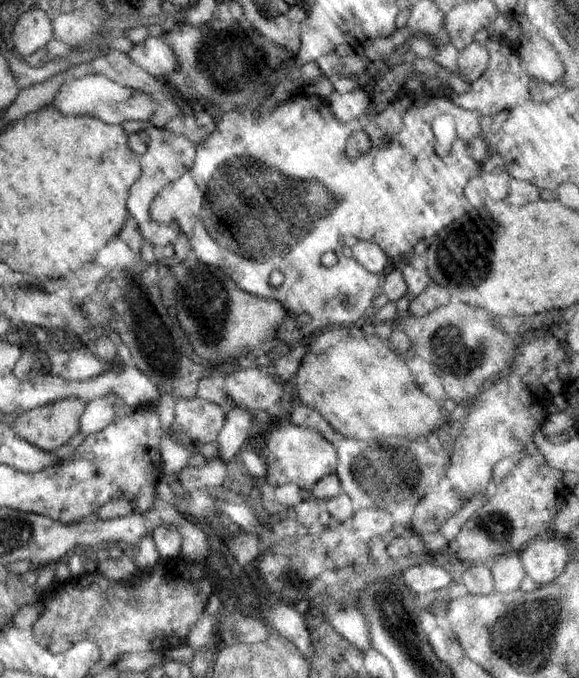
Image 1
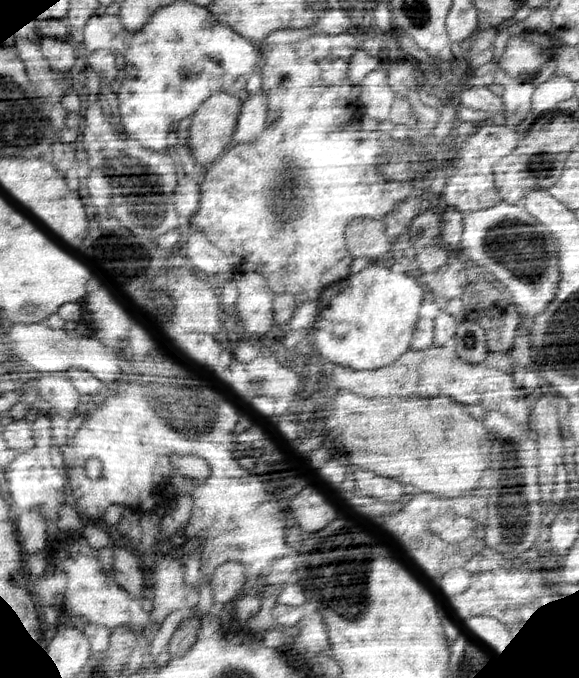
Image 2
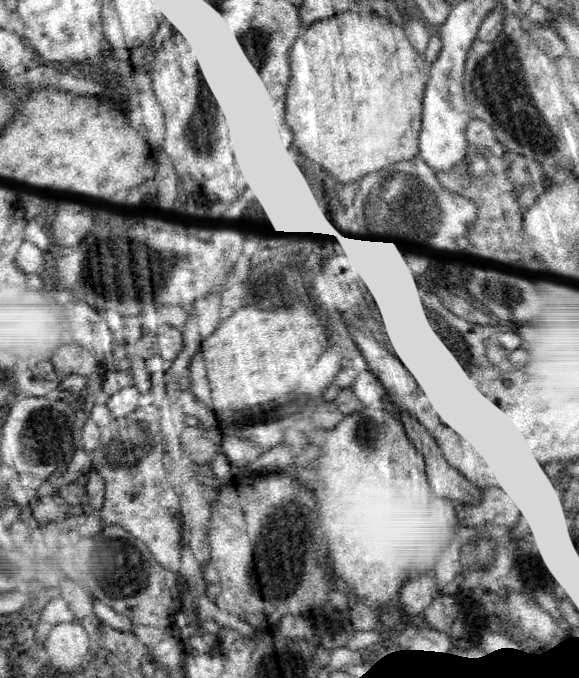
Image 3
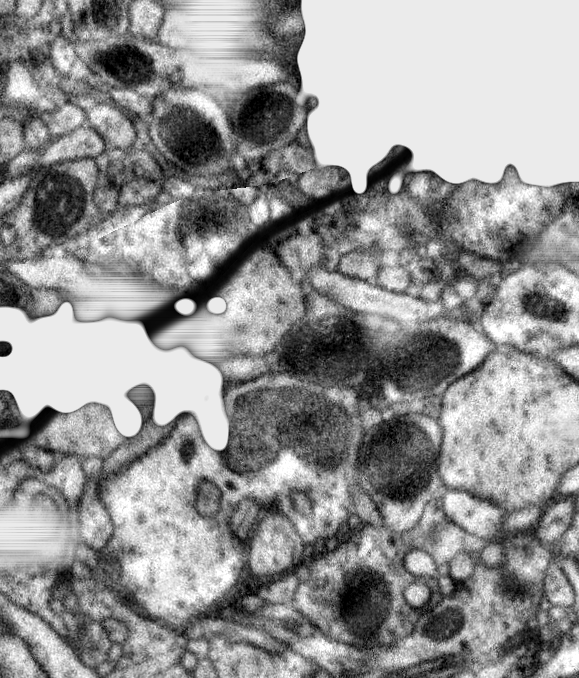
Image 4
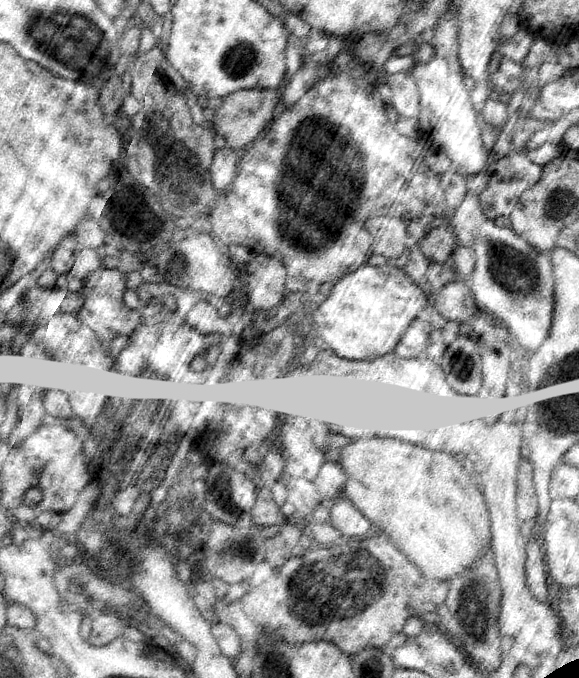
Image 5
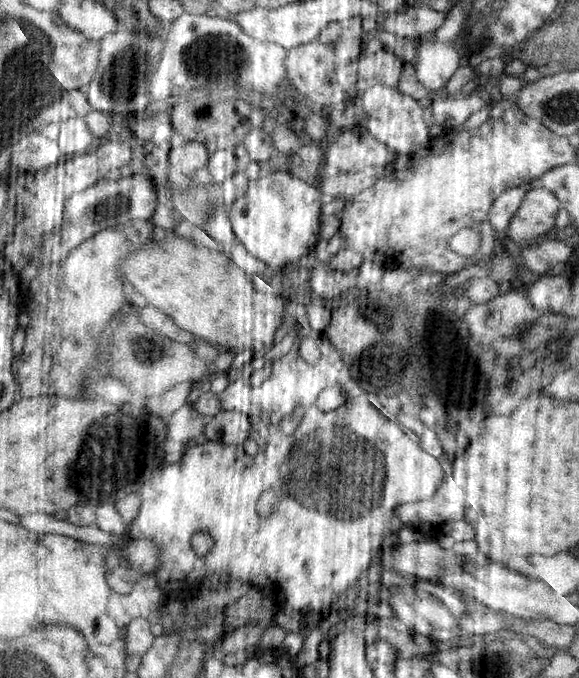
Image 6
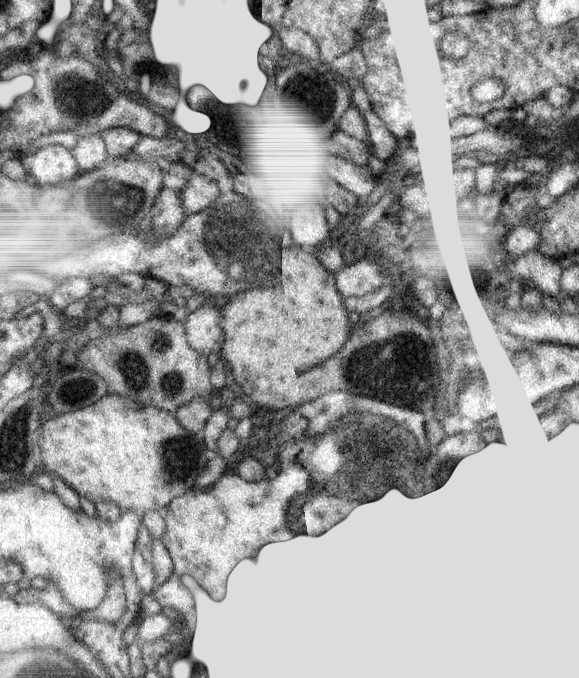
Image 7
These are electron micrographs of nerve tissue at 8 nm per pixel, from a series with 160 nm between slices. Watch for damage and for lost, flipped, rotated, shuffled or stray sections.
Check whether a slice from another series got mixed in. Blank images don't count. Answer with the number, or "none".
none

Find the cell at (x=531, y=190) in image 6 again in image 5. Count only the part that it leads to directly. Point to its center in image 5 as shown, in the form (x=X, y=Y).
(x=243, y=116)

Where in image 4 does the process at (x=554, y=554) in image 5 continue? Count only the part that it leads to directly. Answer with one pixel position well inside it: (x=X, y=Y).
(x=5, y=139)

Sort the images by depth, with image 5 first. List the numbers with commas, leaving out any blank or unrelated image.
5, 2, 6, 1, 7, 4, 3

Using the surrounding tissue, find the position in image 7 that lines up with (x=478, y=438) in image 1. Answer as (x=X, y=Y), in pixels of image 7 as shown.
(x=151, y=278)

